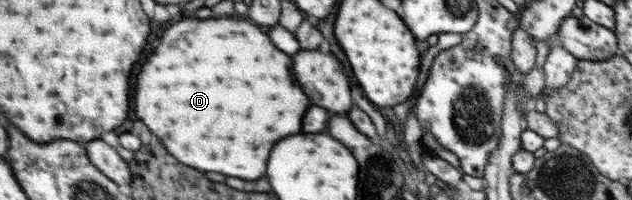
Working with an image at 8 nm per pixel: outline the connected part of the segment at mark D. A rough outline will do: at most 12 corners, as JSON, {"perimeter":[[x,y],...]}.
{"perimeter":[[242,17],[182,19],[136,77],[180,163],[264,175],[300,129],[290,57]]}

